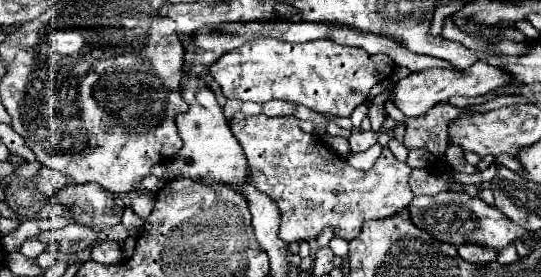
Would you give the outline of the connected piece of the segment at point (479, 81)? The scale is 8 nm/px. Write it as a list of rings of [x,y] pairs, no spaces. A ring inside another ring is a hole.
[[[475,62],[471,68],[467,70],[441,70],[441,68],[429,68],[429,70],[419,70],[419,72],[411,72],[409,76],[401,78],[393,90],[393,102],[395,106],[407,116],[407,118],[417,118],[427,114],[437,102],[441,100],[449,100],[451,96],[469,96],[469,98],[477,98],[483,96],[487,92],[493,92],[505,84],[509,84],[511,78],[505,70],[491,66],[487,62]]]

